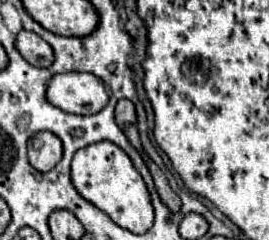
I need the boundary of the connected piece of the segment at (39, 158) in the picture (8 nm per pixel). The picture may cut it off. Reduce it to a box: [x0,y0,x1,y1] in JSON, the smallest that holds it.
[29,131,63,173]

